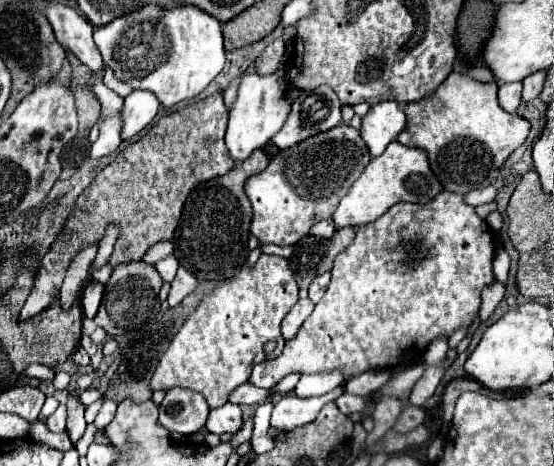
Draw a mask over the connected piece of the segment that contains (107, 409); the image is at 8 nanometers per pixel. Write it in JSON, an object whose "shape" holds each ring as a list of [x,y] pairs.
{"shape":[[[104,398],[104,404],[102,404],[102,408],[100,408],[100,412],[98,412],[98,416],[96,416],[94,424],[96,424],[98,428],[106,428],[106,426],[112,422],[114,412],[116,412],[116,402],[114,402],[114,400]]]}

